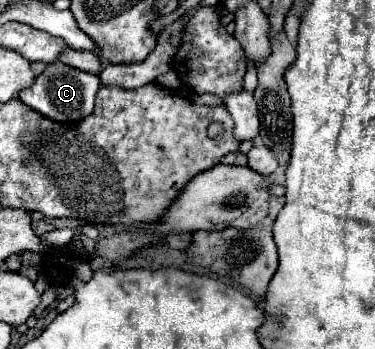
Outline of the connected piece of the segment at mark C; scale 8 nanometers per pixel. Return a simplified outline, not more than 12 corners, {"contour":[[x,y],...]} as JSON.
{"contour":[[52,62],[18,98],[56,122],[94,108],[100,78]]}

